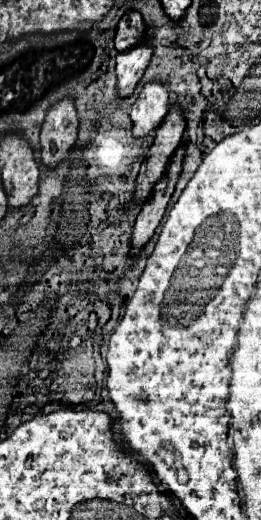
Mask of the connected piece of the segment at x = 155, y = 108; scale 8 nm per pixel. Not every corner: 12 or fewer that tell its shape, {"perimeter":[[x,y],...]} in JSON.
{"perimeter":[[144,84],[130,108],[132,134],[146,136],[166,116],[170,84]]}

